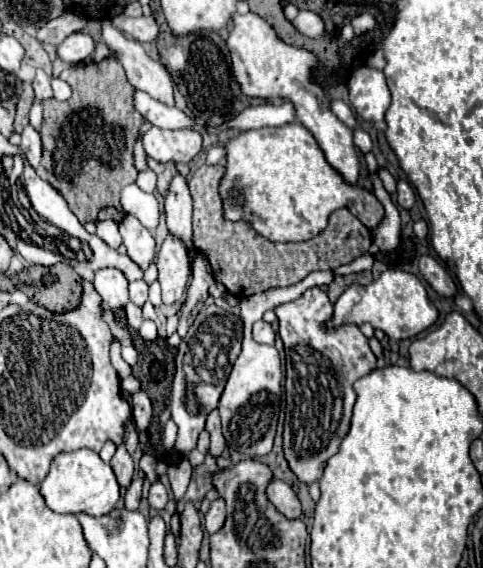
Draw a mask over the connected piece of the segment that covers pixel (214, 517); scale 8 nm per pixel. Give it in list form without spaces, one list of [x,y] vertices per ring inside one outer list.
[[[215,499],[209,507],[209,511],[205,513],[205,529],[209,533],[215,533],[217,529],[221,529],[225,521],[225,501],[223,499]]]

